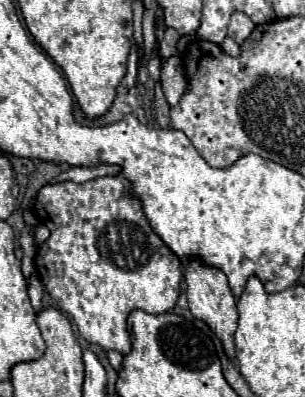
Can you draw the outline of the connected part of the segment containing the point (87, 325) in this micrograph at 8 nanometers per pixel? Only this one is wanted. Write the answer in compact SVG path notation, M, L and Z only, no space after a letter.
M101 176L83 184L67 180L45 184L37 192L33 204L33 212L39 224L45 224L51 232L47 242L37 248L35 256L35 268L41 282L57 300L59 308L77 324L79 334L89 344L99 344L105 350L117 350L121 354L131 350L127 314L135 308L149 314L163 314L173 310L179 298L179 282L183 276L181 262L151 230L141 204L129 196L127 188L127 180L119 176Z

